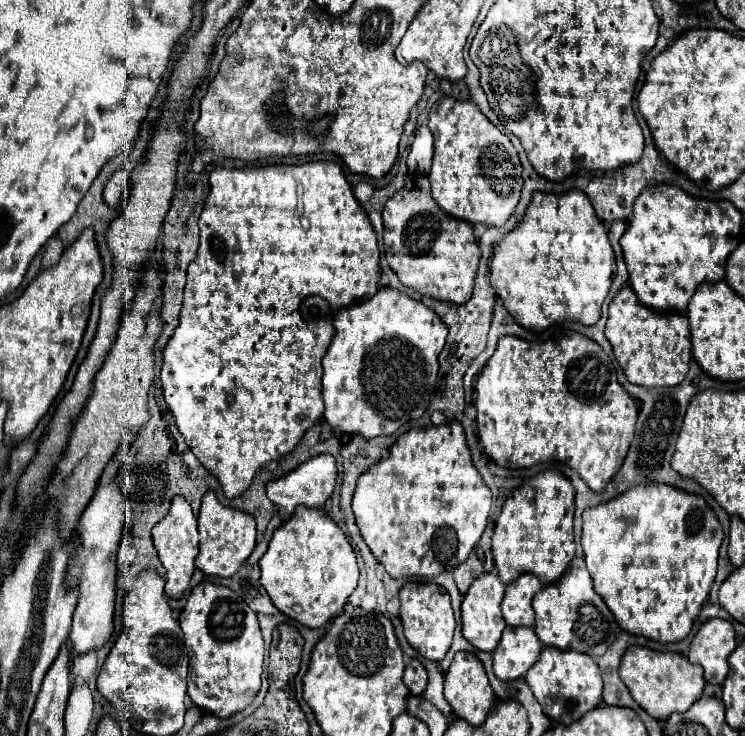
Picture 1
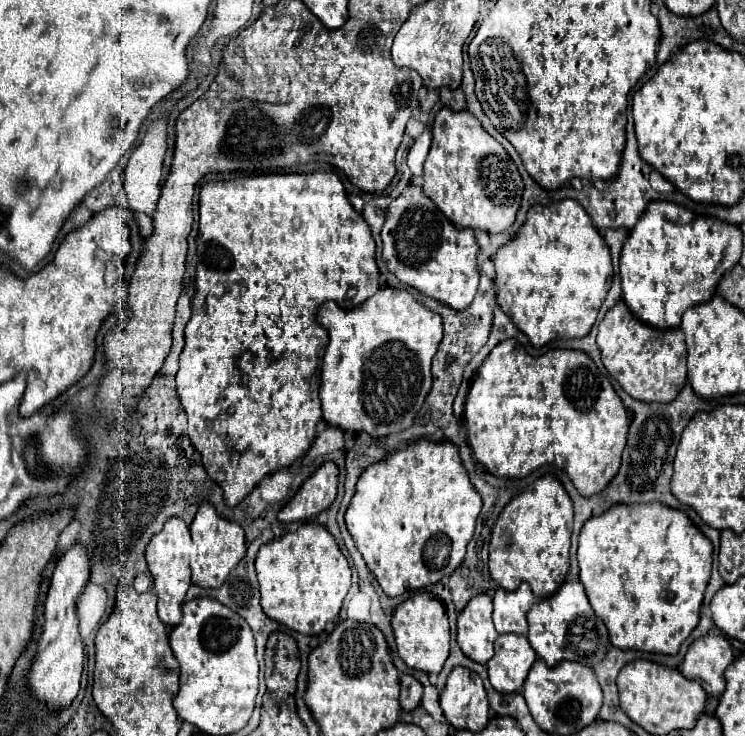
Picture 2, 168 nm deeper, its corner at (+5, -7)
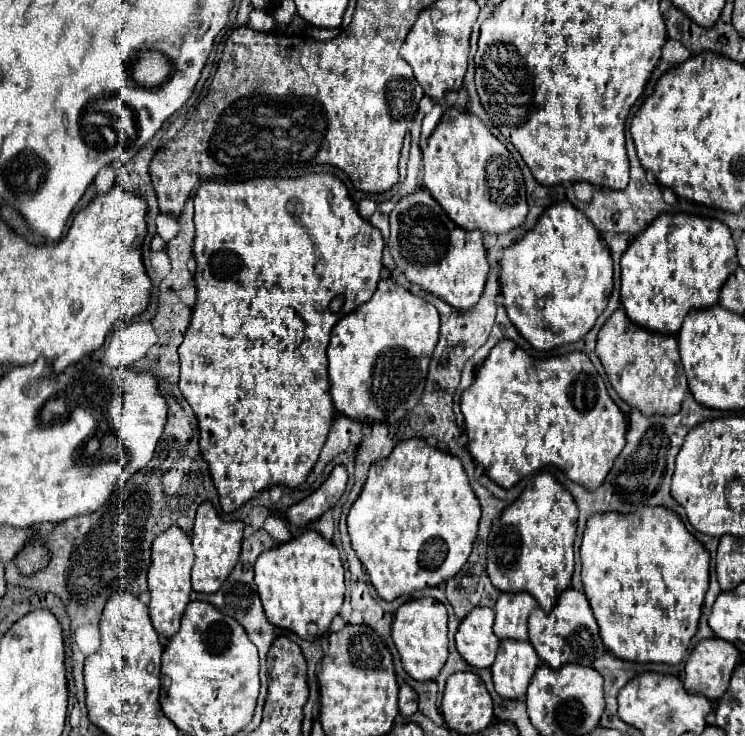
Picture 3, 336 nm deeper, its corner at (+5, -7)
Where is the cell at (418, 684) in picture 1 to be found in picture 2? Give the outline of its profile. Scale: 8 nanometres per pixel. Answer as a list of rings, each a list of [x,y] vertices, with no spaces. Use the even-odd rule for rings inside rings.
[[[403,675],[401,677],[401,693],[399,693],[401,709],[403,711],[413,711],[419,705],[421,695],[423,695],[421,683],[415,677],[411,677],[411,675]]]

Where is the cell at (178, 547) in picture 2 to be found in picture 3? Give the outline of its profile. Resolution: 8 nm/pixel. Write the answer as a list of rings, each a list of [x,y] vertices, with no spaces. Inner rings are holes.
[[[179,525],[169,527],[165,533],[161,533],[151,547],[151,567],[149,567],[149,611],[151,611],[151,623],[155,631],[159,631],[165,637],[173,637],[179,631],[179,621],[185,611],[185,605],[189,603],[191,595],[191,573],[193,567],[193,547],[191,539],[185,535],[185,531]]]

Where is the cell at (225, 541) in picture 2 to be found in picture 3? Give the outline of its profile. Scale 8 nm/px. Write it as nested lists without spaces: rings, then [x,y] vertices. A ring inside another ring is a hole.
[[[205,501],[197,509],[195,527],[193,527],[193,551],[195,551],[195,565],[191,569],[191,583],[195,591],[201,593],[215,593],[221,583],[229,577],[231,569],[235,567],[239,553],[241,553],[241,541],[243,541],[243,521],[223,521],[215,507]]]

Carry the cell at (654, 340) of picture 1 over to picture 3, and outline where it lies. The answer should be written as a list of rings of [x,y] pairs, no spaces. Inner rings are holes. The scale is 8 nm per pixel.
[[[619,307],[599,329],[597,355],[611,385],[633,409],[639,409],[643,415],[673,415],[679,411],[687,393],[687,377],[679,365],[679,343],[675,335],[637,327],[629,321],[625,309]]]

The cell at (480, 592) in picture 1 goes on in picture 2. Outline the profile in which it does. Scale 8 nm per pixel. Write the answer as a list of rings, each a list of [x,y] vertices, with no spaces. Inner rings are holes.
[[[481,593],[467,603],[457,619],[457,643],[461,651],[481,665],[493,657],[493,641],[499,635],[493,627],[491,611],[491,597]]]

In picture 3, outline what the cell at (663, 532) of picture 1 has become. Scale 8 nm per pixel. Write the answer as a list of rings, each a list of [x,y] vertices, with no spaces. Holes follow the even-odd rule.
[[[644,506],[639,513],[629,513],[629,515],[621,515],[621,513],[597,513],[589,517],[589,523],[585,525],[585,535],[583,535],[583,543],[581,543],[581,579],[585,585],[585,595],[589,599],[589,603],[593,605],[593,613],[595,619],[599,623],[601,629],[601,639],[605,643],[605,647],[609,651],[613,651],[619,659],[633,659],[639,663],[679,663],[689,647],[691,637],[697,631],[699,625],[699,617],[701,617],[701,605],[703,605],[703,597],[707,593],[707,585],[709,585],[709,551],[685,529],[683,521],[679,519],[677,513],[669,511],[663,506]]]

